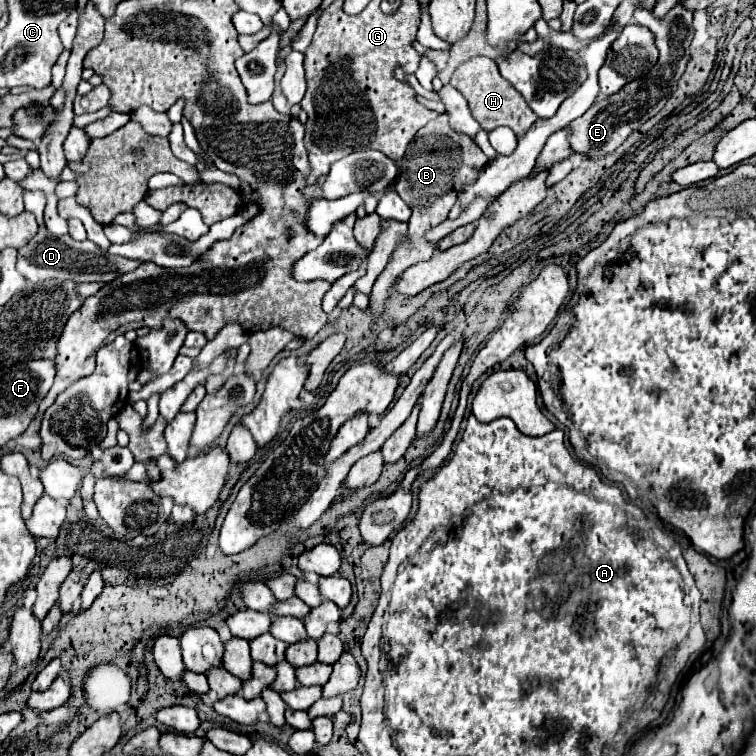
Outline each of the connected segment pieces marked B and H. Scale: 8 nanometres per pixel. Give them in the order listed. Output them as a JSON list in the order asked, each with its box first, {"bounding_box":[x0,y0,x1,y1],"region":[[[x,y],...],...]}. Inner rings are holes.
[{"bounding_box":[368,114,488,318],"region":[[[440,114],[438,118],[430,120],[412,138],[404,158],[398,164],[400,174],[398,174],[398,180],[394,182],[394,188],[400,194],[400,198],[406,200],[412,208],[412,216],[408,220],[410,246],[398,246],[396,254],[392,256],[392,262],[376,278],[372,294],[370,294],[370,306],[368,306],[370,318],[378,318],[384,314],[386,300],[394,292],[394,284],[398,282],[400,274],[406,268],[410,268],[418,262],[424,262],[432,256],[434,244],[428,244],[424,240],[424,232],[438,226],[440,222],[444,222],[448,218],[450,208],[456,204],[456,190],[460,190],[460,186],[464,182],[472,182],[472,178],[476,178],[476,174],[486,166],[486,162],[488,162],[488,158],[466,134],[460,134],[450,128],[448,114]]]},{"bounding_box":[450,56,536,133],"region":[[[478,56],[472,58],[468,62],[464,62],[462,66],[458,66],[458,70],[452,74],[450,84],[462,92],[462,96],[468,100],[468,106],[472,110],[472,116],[480,122],[480,126],[484,130],[494,130],[498,126],[508,126],[512,128],[514,133],[524,133],[530,128],[536,120],[536,114],[532,112],[532,108],[524,102],[524,98],[500,76],[498,66],[494,60]]]}]

